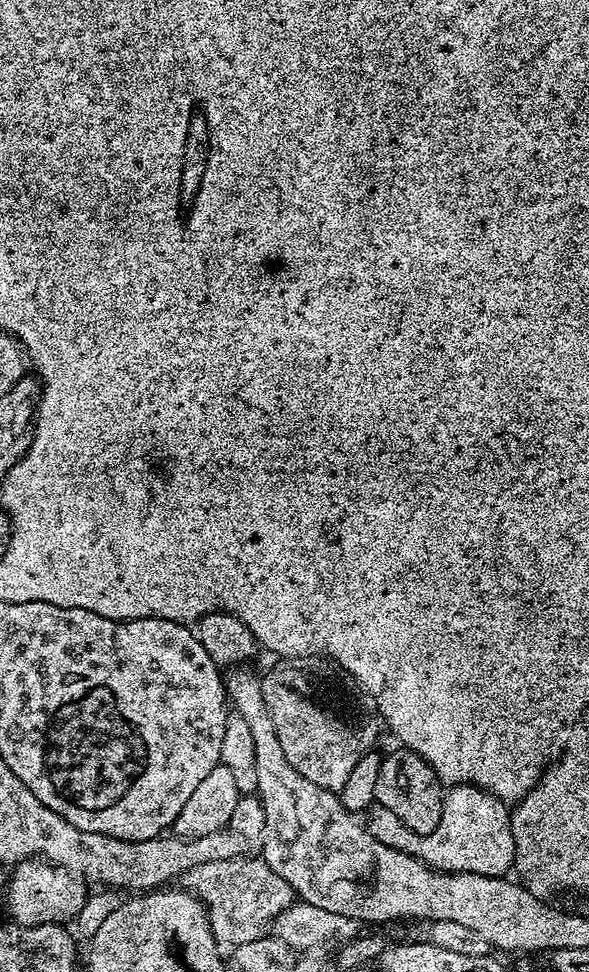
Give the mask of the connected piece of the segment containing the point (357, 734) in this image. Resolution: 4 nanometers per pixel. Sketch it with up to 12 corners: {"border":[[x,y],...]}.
{"border":[[285,656],[260,676],[286,762],[338,790],[376,740],[352,677]]}

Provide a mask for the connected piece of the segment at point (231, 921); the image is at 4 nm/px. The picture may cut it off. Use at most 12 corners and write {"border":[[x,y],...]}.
{"border":[[263,858],[182,873],[224,950],[262,938],[294,893]]}

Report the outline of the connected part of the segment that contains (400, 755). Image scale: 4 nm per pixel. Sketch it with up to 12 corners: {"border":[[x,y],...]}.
{"border":[[403,746],[380,761],[375,803],[430,834],[441,781]]}

